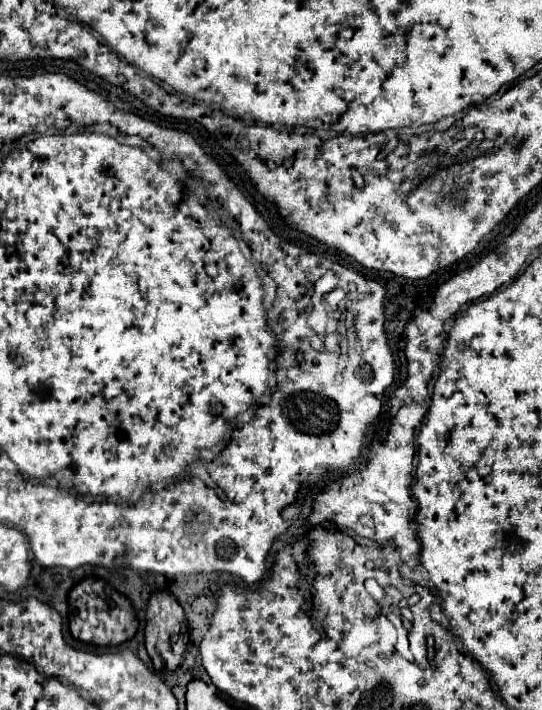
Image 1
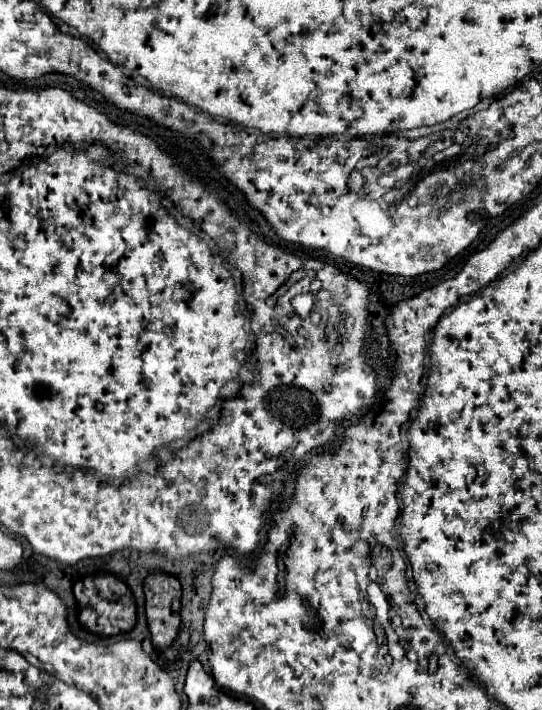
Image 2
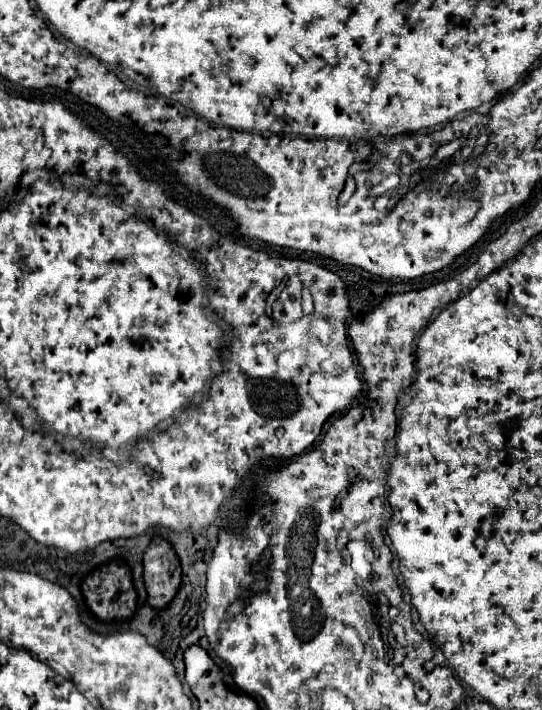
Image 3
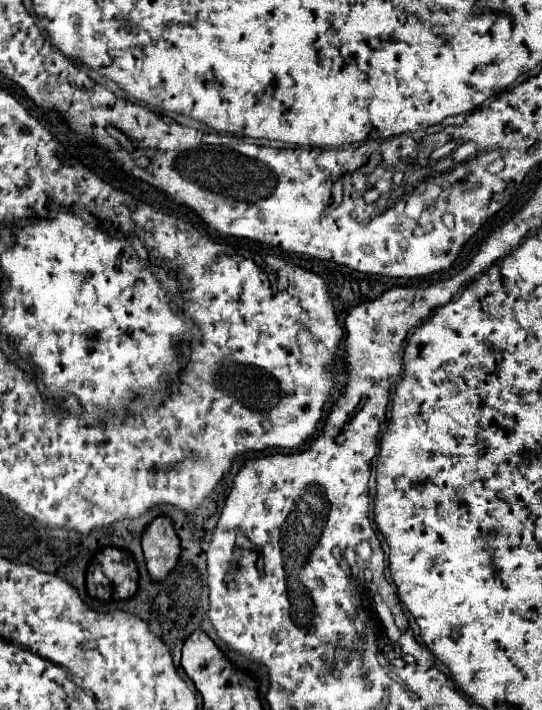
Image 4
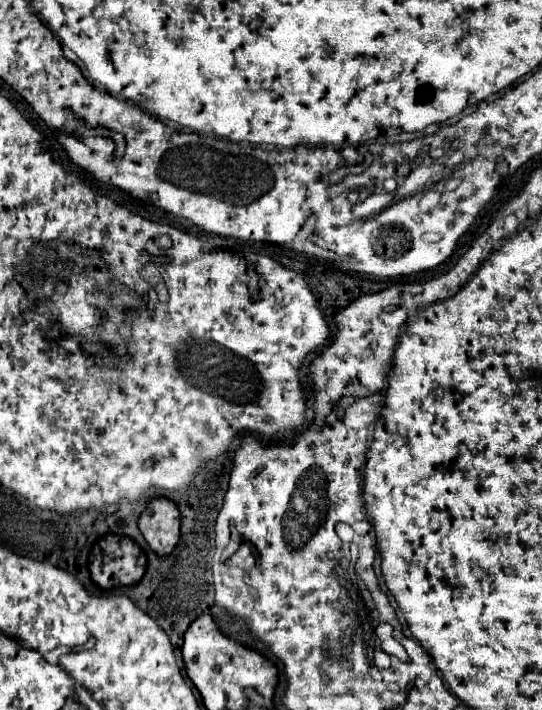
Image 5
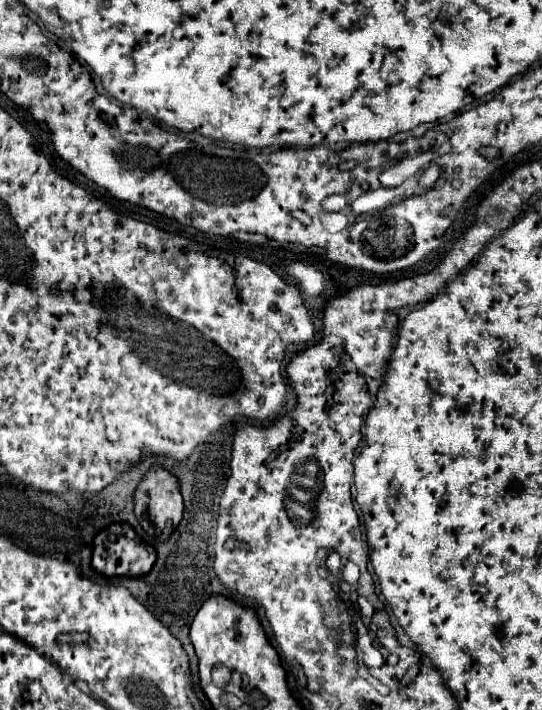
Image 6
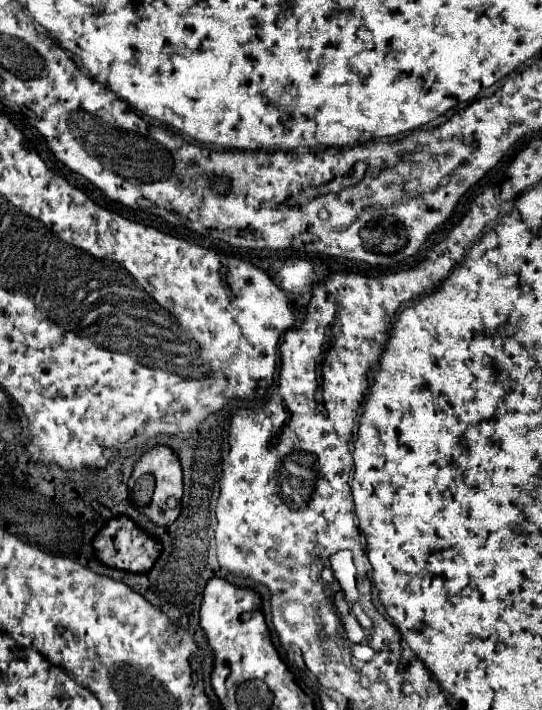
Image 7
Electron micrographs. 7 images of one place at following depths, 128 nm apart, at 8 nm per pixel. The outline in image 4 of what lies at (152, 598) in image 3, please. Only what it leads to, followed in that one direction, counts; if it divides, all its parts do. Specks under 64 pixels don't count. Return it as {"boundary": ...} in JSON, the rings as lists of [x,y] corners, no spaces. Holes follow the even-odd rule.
{"boundary":[[[158,516],[142,534],[142,550],[148,574],[154,582],[162,582],[178,564],[180,540],[170,518]]]}

